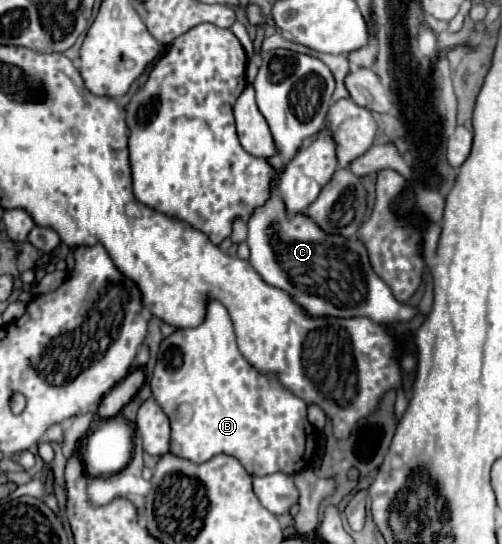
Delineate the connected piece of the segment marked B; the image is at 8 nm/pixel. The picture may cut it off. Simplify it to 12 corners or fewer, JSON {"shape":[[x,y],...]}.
{"shape":[[227,308],[159,344],[169,452],[307,468],[307,404],[239,352]]}

